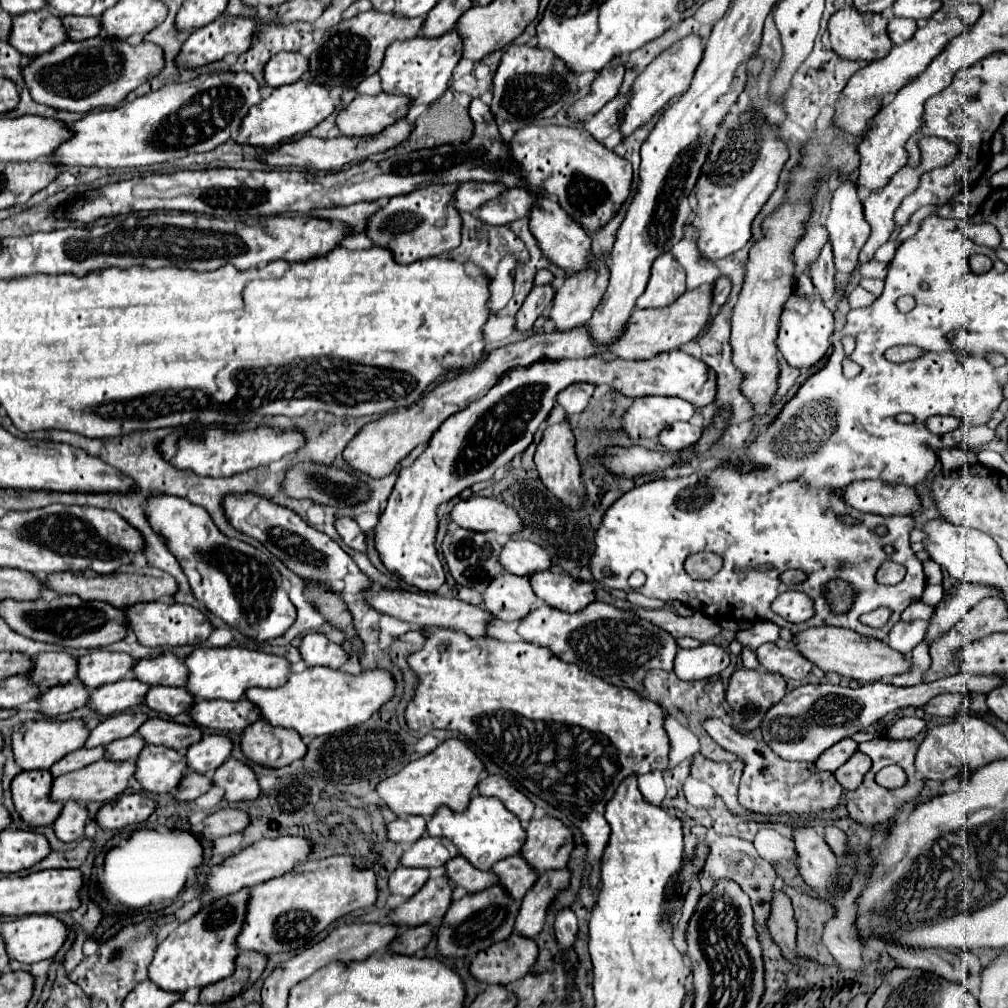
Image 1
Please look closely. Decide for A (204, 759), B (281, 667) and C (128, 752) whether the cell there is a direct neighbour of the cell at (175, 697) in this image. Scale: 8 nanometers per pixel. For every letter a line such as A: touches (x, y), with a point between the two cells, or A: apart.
A: apart
B: touches (189, 694)
C: apart

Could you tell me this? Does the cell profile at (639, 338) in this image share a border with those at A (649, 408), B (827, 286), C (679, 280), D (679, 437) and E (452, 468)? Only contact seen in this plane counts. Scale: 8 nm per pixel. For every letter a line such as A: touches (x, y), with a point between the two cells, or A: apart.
A: apart
B: apart
C: touches (661, 306)
D: apart
E: touches (648, 359)

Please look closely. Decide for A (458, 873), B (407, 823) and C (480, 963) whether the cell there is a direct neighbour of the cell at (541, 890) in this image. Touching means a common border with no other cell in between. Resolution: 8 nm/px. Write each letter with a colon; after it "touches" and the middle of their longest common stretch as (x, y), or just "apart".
A: apart
B: apart
C: touches (523, 935)

